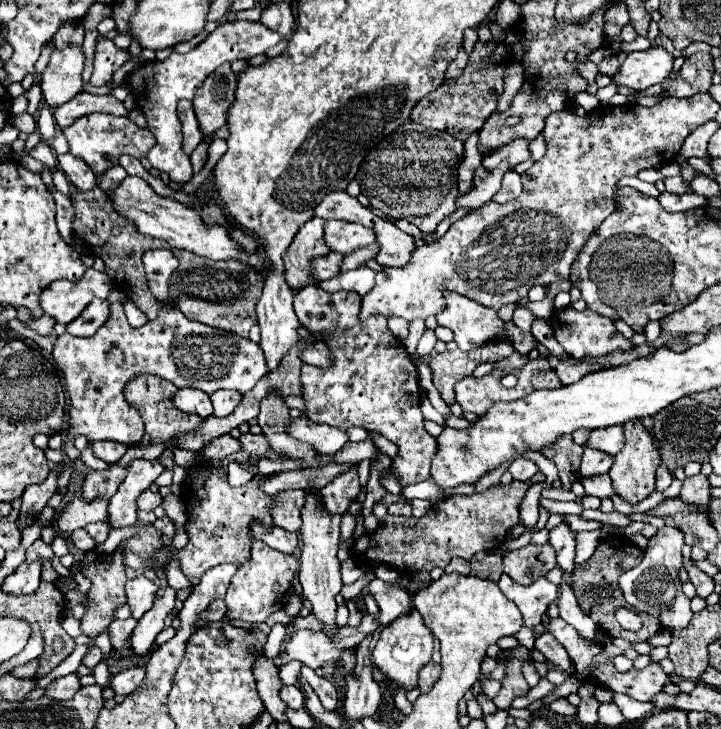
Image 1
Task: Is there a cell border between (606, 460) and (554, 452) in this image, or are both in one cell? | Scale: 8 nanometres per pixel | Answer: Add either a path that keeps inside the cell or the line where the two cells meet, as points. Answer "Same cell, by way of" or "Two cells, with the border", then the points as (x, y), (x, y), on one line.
Two cells, with the border (580, 479), (580, 476), (578, 475), (578, 469), (581, 465), (581, 458), (584, 449)

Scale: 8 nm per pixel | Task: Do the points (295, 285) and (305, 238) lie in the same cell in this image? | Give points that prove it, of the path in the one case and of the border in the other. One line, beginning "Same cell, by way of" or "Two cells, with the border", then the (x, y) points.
Same cell, by way of (302, 262)

